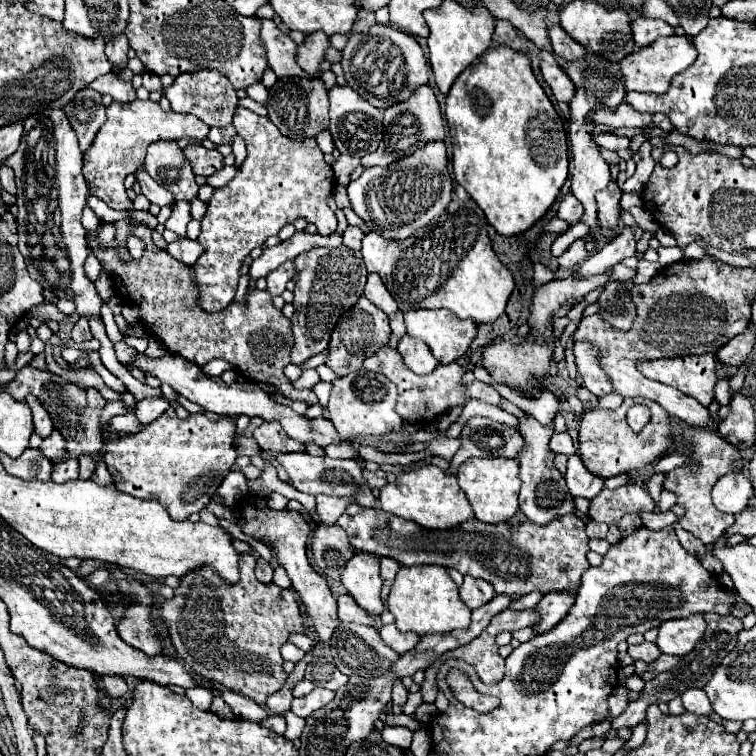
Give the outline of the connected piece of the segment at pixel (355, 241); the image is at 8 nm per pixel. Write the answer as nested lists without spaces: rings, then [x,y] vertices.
[[[349,226],[343,232],[343,246],[347,246],[349,250],[361,250],[361,240],[363,240],[363,232],[355,226]]]

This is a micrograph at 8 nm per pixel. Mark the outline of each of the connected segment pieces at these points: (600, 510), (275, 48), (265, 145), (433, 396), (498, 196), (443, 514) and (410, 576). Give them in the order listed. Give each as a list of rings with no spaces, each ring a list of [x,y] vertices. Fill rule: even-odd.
[[[627,484],[621,486],[617,490],[607,490],[603,488],[589,506],[589,518],[597,520],[597,522],[605,522],[605,524],[617,524],[619,518],[623,514],[629,512],[641,512],[653,510],[653,500],[649,496],[649,492],[645,488],[641,488],[639,484]]]
[[[261,20],[261,40],[267,50],[267,60],[277,78],[313,78],[311,74],[303,72],[295,62],[295,48],[297,44],[283,34],[273,20]]]
[[[237,106],[235,114],[233,114],[233,126],[237,128],[237,134],[245,140],[247,158],[245,158],[243,166],[239,168],[237,176],[227,186],[215,190],[213,198],[209,200],[209,210],[207,210],[205,218],[201,220],[201,236],[197,238],[205,246],[205,254],[197,260],[197,266],[193,266],[193,274],[195,274],[197,286],[199,286],[199,294],[201,294],[199,304],[205,312],[221,312],[233,302],[243,260],[249,256],[249,252],[255,246],[263,246],[269,236],[279,234],[279,230],[285,224],[291,224],[291,222],[295,222],[295,218],[303,216],[311,224],[315,224],[317,230],[325,236],[329,236],[337,230],[335,212],[327,204],[335,178],[333,178],[331,166],[323,160],[323,152],[317,146],[317,142],[313,138],[307,138],[307,140],[285,138],[277,130],[277,126],[273,126],[269,122],[267,116],[257,116],[255,112],[241,108],[241,106]]]
[[[383,346],[379,348],[373,356],[365,358],[363,362],[363,368],[365,370],[371,370],[371,372],[379,372],[379,374],[385,374],[391,382],[395,382],[397,390],[399,390],[399,398],[397,398],[397,414],[401,418],[413,418],[413,420],[433,420],[435,416],[439,416],[441,412],[449,410],[451,406],[461,406],[465,404],[467,400],[471,398],[477,398],[477,400],[483,400],[483,402],[489,402],[489,404],[499,404],[501,402],[501,396],[487,384],[483,382],[473,382],[469,388],[463,388],[461,386],[461,376],[465,374],[467,369],[461,366],[459,362],[453,362],[453,364],[439,364],[431,374],[427,376],[417,376],[413,374],[401,360],[401,354],[391,348],[391,346]]]
[[[509,46],[489,48],[485,56],[475,60],[465,72],[459,74],[447,94],[445,114],[453,140],[455,180],[485,212],[487,222],[497,230],[497,234],[517,236],[527,232],[553,206],[569,172],[563,122],[537,82],[529,58],[511,50]]]
[[[427,464],[421,468],[403,470],[393,484],[385,484],[379,494],[379,504],[385,512],[401,516],[405,520],[413,520],[425,528],[447,530],[449,526],[457,526],[473,518],[471,504],[465,492],[459,488],[457,478],[453,474],[443,472],[441,468]]]
[[[401,566],[393,580],[387,608],[395,616],[395,624],[401,632],[417,632],[421,636],[451,632],[471,622],[471,610],[459,598],[457,584],[451,580],[447,568],[441,566]]]

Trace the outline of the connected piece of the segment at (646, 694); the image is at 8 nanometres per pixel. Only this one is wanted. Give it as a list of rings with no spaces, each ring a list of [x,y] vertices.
[[[705,614],[703,618],[705,618],[705,622],[707,622],[707,630],[705,630],[703,638],[697,642],[695,650],[689,652],[687,656],[683,656],[681,662],[679,662],[675,668],[671,668],[671,670],[667,670],[667,672],[661,672],[661,674],[657,674],[653,680],[645,682],[645,688],[643,688],[641,698],[635,700],[635,702],[629,702],[629,706],[611,722],[611,730],[617,732],[617,730],[621,730],[621,728],[635,728],[639,722],[643,722],[645,712],[647,712],[647,708],[649,708],[651,704],[661,704],[661,702],[667,704],[667,702],[671,702],[677,694],[683,694],[683,692],[689,690],[689,688],[703,688],[703,686],[709,682],[711,672],[713,672],[713,670],[721,664],[721,660],[735,648],[737,636],[739,636],[739,632],[743,630],[743,624],[741,624],[741,620],[735,618],[735,616],[725,616],[725,618],[721,618],[719,614]]]

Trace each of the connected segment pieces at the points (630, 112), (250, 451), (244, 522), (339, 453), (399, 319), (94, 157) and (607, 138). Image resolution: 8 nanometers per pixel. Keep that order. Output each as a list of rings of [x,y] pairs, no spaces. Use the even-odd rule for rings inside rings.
[[[619,104],[615,110],[611,108],[601,108],[591,114],[595,124],[605,124],[611,128],[649,128],[651,124],[651,114],[637,112],[629,104]]]
[[[253,418],[251,422],[249,422],[249,426],[247,426],[247,430],[235,440],[235,450],[237,450],[237,454],[239,456],[255,456],[255,454],[259,454],[259,446],[257,446],[257,442],[253,440],[253,430],[257,428],[257,426],[261,426],[261,418]]]
[[[247,494],[247,496],[253,496],[253,498],[241,498],[237,502],[237,516],[239,516],[239,526],[241,530],[251,536],[253,540],[259,540],[267,546],[271,546],[275,550],[275,558],[279,562],[279,566],[285,568],[287,576],[291,578],[293,582],[293,588],[295,592],[299,592],[303,604],[305,604],[305,610],[307,610],[307,616],[309,620],[313,620],[313,628],[317,632],[317,638],[321,642],[329,640],[333,630],[339,626],[339,618],[337,618],[337,600],[333,598],[327,582],[323,576],[319,576],[307,556],[305,556],[305,546],[307,546],[307,538],[309,538],[309,532],[311,528],[307,526],[307,522],[301,518],[299,512],[295,510],[273,510],[267,506],[267,500],[257,496],[257,494]]]
[[[351,444],[327,446],[325,454],[327,454],[327,456],[331,456],[331,458],[351,458],[351,460],[357,460],[357,458],[359,458],[359,452],[357,452]]]
[[[397,310],[395,314],[391,314],[391,316],[389,316],[389,320],[391,320],[391,330],[393,330],[393,334],[395,334],[397,338],[401,338],[401,336],[405,334],[405,322],[403,322],[403,312],[401,312],[401,310]]]
[[[133,100],[127,104],[113,102],[107,106],[107,120],[101,126],[89,154],[85,154],[83,176],[91,186],[91,194],[101,198],[113,210],[131,210],[133,202],[127,198],[123,180],[127,174],[137,172],[143,166],[145,150],[151,142],[157,140],[179,140],[179,138],[199,138],[205,140],[209,134],[209,126],[193,114],[177,114],[163,112],[159,102],[151,100]]]
[[[601,133],[594,137],[596,144],[602,148],[619,152],[625,146],[629,146],[629,138],[625,136],[617,136],[617,134]]]

